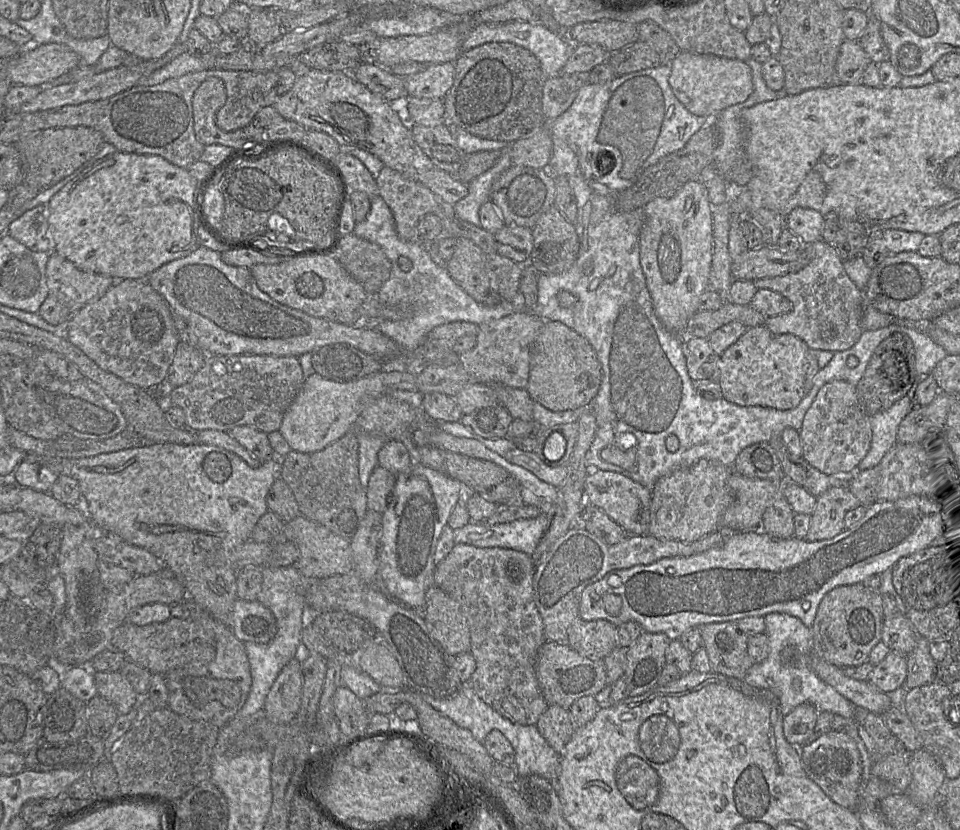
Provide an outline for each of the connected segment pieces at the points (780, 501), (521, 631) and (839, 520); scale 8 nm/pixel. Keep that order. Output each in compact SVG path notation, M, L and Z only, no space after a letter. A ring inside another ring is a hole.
M784 496L778 497L766 508L760 529L777 539L787 539L794 536L794 515L790 504Z
M455 543L452 550L435 566L434 585L457 601L470 631L470 653L476 668L470 684L476 694L489 706L511 722L536 725L547 709L536 675L536 657L546 641L542 617L533 597L533 577L536 562L524 552L500 547L479 548Z
M836 485L817 497L811 515L807 541L831 539L845 530L844 518L848 511L861 506L860 500L847 485Z

